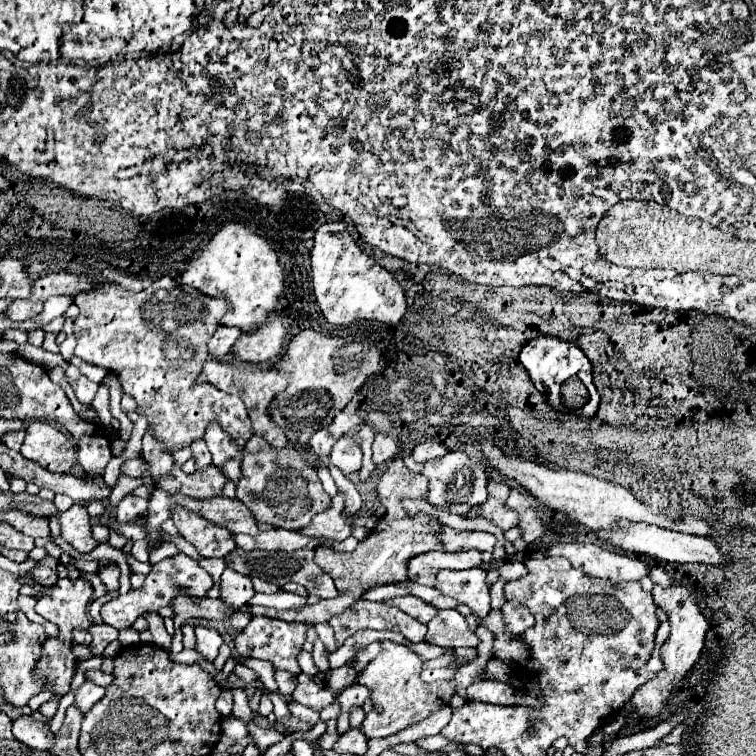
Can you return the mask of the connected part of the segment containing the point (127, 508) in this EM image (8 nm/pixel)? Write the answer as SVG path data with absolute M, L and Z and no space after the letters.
M126 494L120 500L120 504L116 506L116 518L126 520L126 522L128 522L128 518L136 520L136 514L146 514L146 508L148 508L146 498L140 498L136 494Z

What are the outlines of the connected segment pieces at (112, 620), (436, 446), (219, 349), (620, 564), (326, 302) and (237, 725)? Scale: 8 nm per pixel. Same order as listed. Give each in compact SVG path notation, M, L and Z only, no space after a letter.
M178 552L170 558L164 558L162 562L154 564L150 574L146 576L144 584L140 588L128 590L124 596L118 596L102 606L102 618L106 624L114 628L126 628L132 626L134 620L144 614L144 612L158 612L164 606L170 606L178 596L188 596L188 598L204 598L206 592L212 588L212 576L192 558L186 554Z
M430 438L426 442L420 442L414 450L412 450L412 458L420 464L436 458L436 456L444 456L448 452L448 448L444 446L444 442L440 438Z
M218 326L216 334L214 334L214 336L210 338L210 342L208 342L210 354L212 354L214 358L226 356L226 354L232 350L232 346L234 346L234 342L238 340L240 334L242 334L242 332L236 330L236 328L230 328L230 326Z
M562 542L546 548L544 556L566 556L572 566L580 566L586 574L596 578L608 578L612 582L640 580L648 574L648 564L632 558L612 546L600 546L592 542Z
M342 220L326 222L322 224L314 234L314 248L310 252L310 266L312 266L312 288L316 294L316 300L320 304L322 314L326 320L334 326L348 326L356 320L378 320L384 324L396 324L406 312L406 292L400 286L400 282L380 264L370 260L368 254L360 250L360 246L354 242L350 232L346 230L346 224Z
M228 718L228 720L222 722L222 732L240 740L240 738L244 738L244 736L248 734L248 728L246 728L246 724L244 724L242 720L238 720L238 718Z

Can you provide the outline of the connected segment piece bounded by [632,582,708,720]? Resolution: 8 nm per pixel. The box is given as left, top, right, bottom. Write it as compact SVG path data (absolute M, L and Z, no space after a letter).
M672 582L668 588L660 588L658 584L654 584L652 594L654 594L654 602L668 614L668 622L670 622L672 630L670 630L668 640L660 648L660 658L662 658L664 668L660 672L656 672L654 678L650 678L646 684L642 684L632 696L634 710L644 720L650 718L650 716L660 714L660 710L664 708L666 698L674 692L676 684L686 676L686 672L700 658L700 650L704 646L704 634L708 630L708 620L704 618L700 606L696 602L696 592L694 592L692 586L688 586L684 582Z

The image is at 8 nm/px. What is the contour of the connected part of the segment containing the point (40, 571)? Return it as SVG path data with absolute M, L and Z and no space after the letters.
M44 558L29 574L32 574L42 585L53 586L59 579L56 569L59 561L55 558Z

